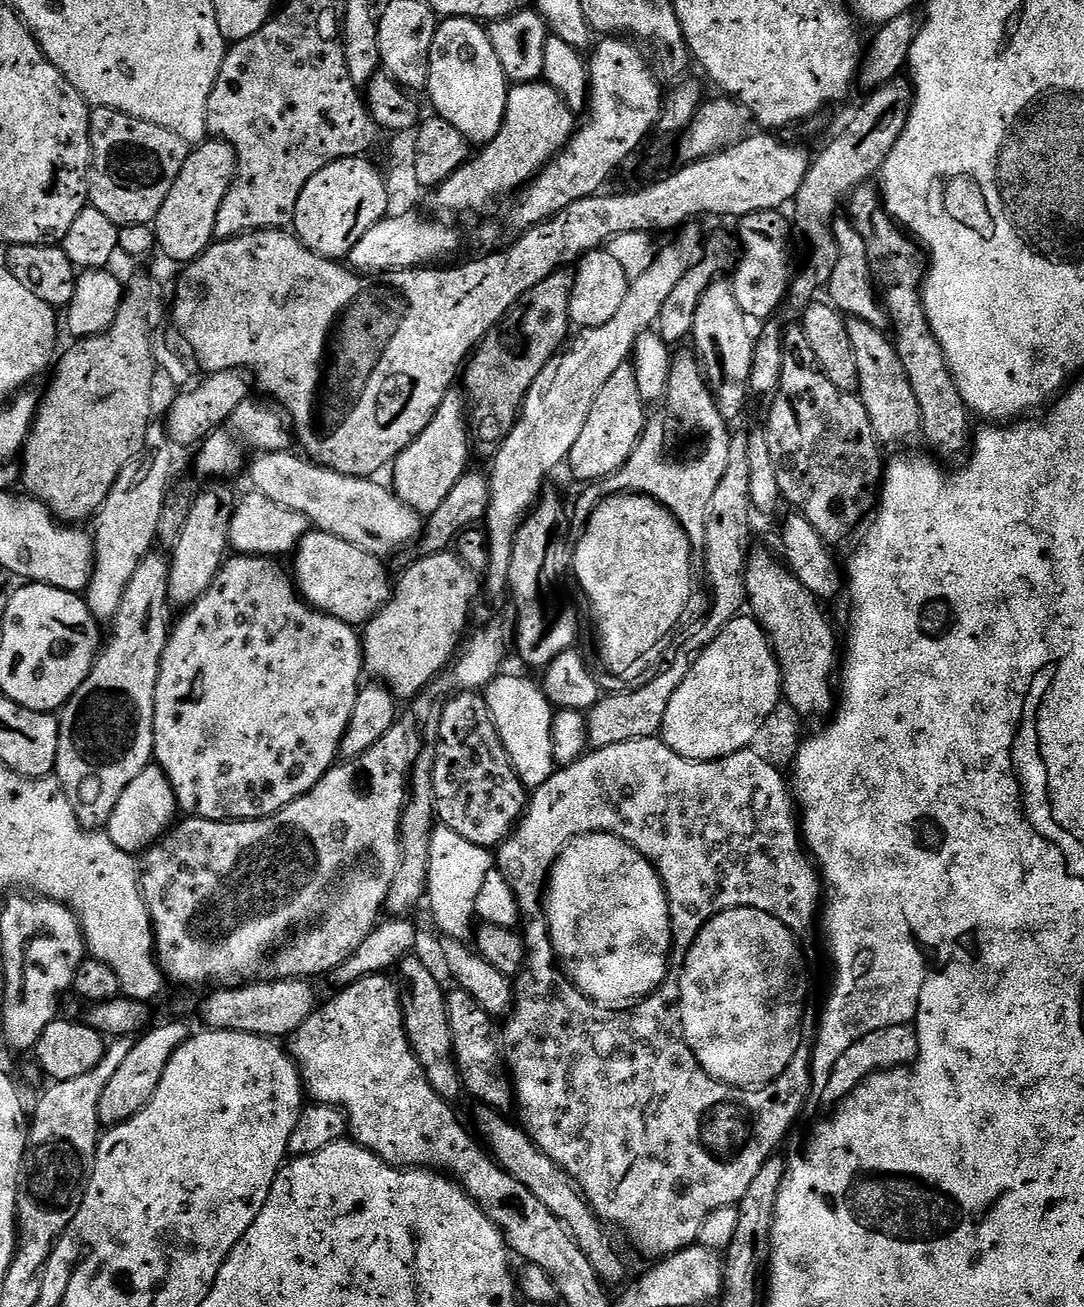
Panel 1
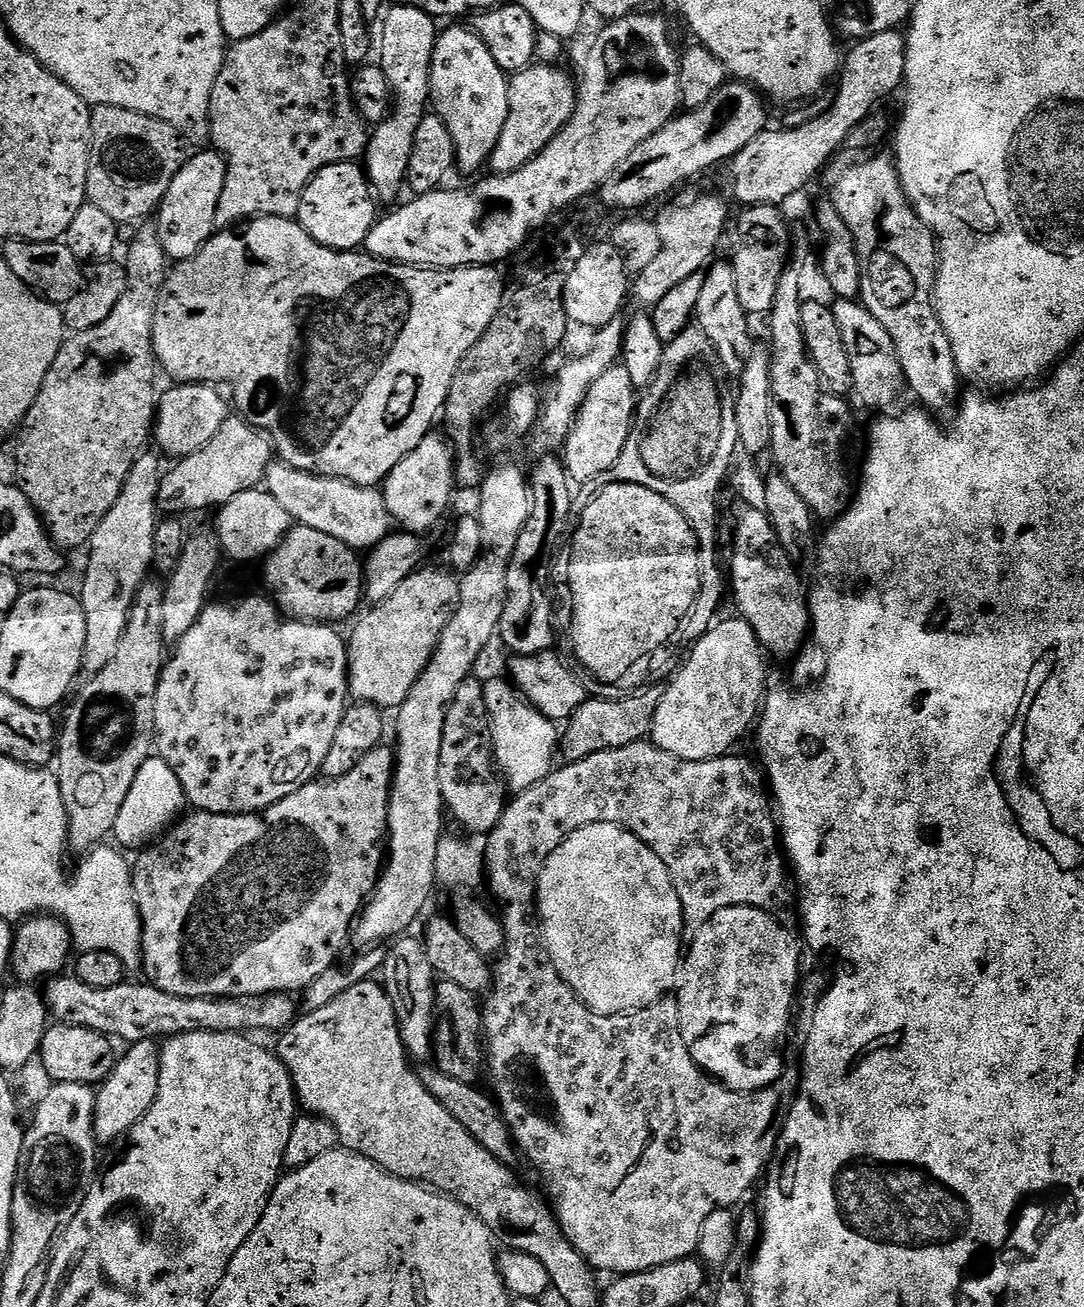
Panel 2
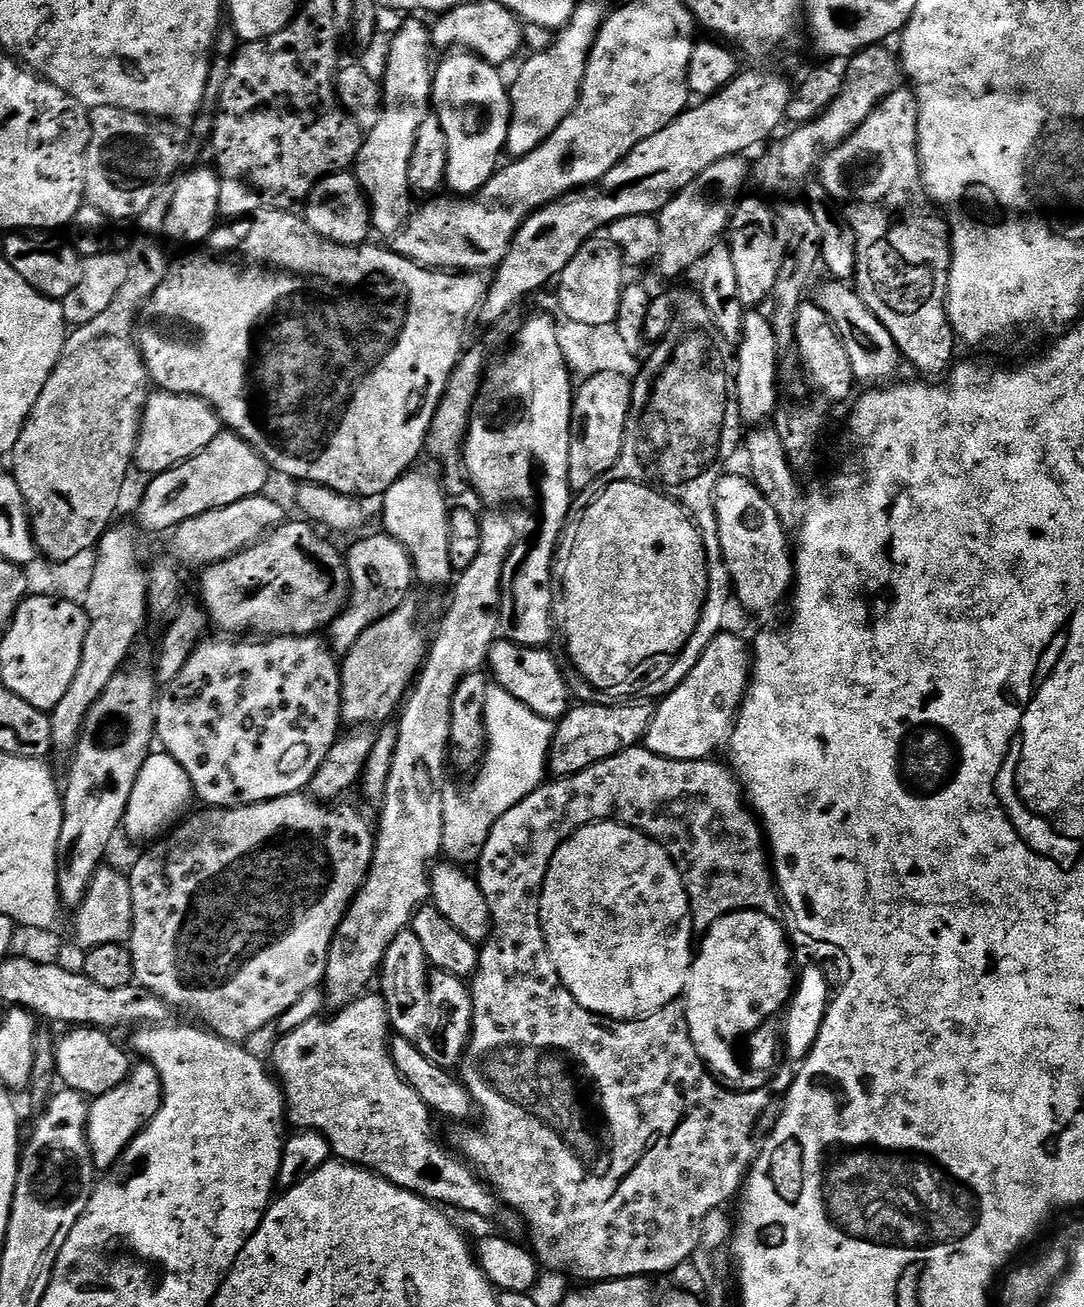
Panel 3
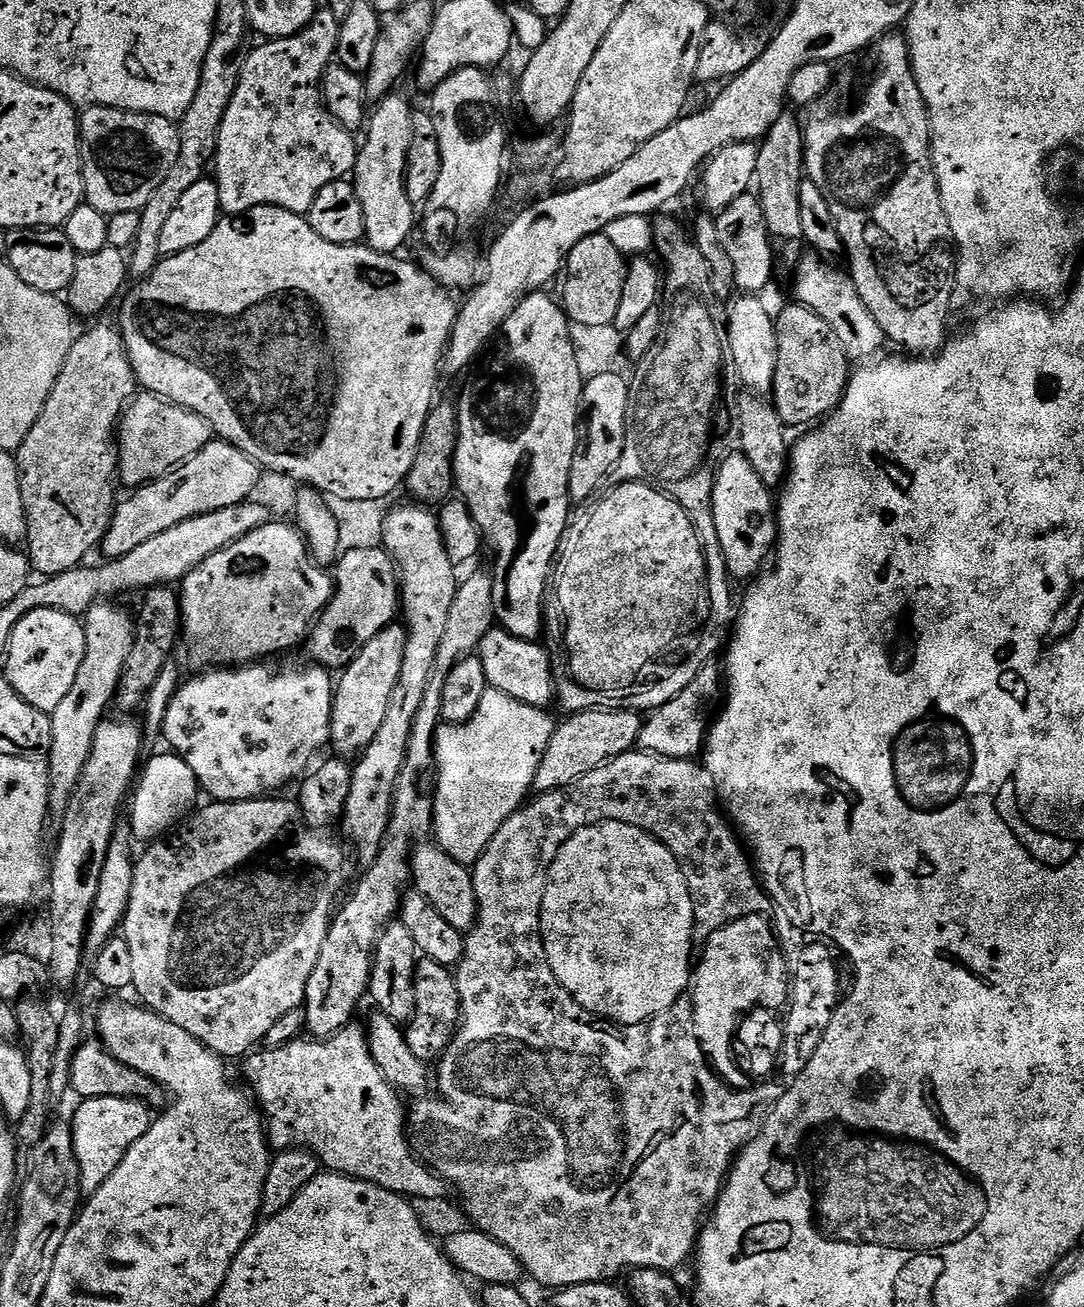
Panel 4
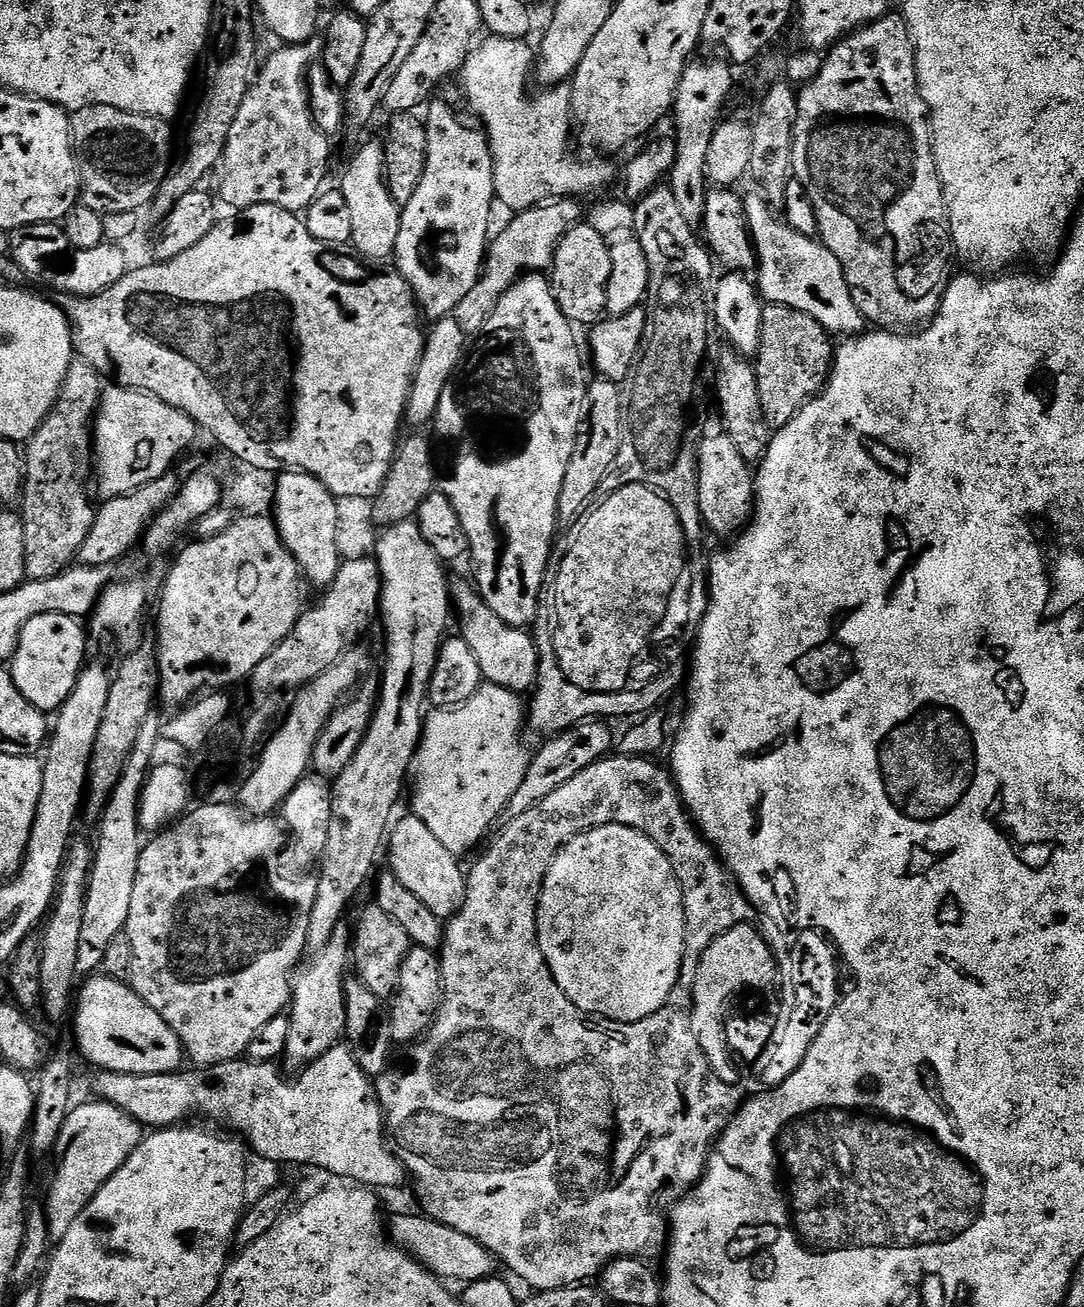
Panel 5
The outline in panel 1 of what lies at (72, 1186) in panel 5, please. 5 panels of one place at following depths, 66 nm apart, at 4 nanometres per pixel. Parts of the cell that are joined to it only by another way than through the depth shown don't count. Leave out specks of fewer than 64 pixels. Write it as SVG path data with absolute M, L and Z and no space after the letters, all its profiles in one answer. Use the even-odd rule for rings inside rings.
M172 1020L169 1024L160 1024L157 1028L151 1028L149 1027L139 1037L141 1040L137 1039L133 1043L130 1054L122 1061L122 1066L118 1066L114 1078L106 1082L106 1090L102 1090L102 1098L98 1102L101 1125L124 1124L134 1114L141 1112L150 1102L150 1098L154 1098L158 1082L162 1082L162 1074L174 1050L178 1050L178 1046L182 1046L194 1034L194 1028L183 1024L180 1020Z

